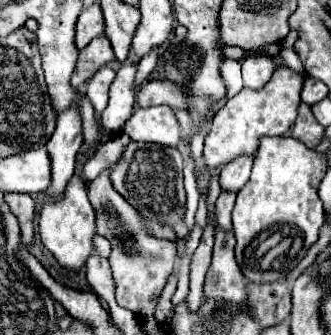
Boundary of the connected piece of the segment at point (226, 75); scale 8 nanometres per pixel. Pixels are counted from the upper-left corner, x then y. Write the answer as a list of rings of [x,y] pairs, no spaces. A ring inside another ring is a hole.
[[[229,57],[223,59],[221,75],[223,75],[225,85],[227,85],[227,99],[241,91],[241,87],[243,87],[243,83],[241,83],[241,63],[237,59],[229,59]]]

